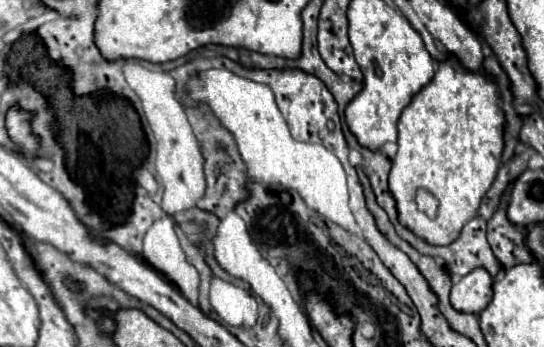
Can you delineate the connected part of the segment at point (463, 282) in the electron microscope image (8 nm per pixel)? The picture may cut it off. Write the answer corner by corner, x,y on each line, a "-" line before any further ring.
478,267
464,275
450,293
452,307
464,313
480,313
492,299
492,277
486,269

